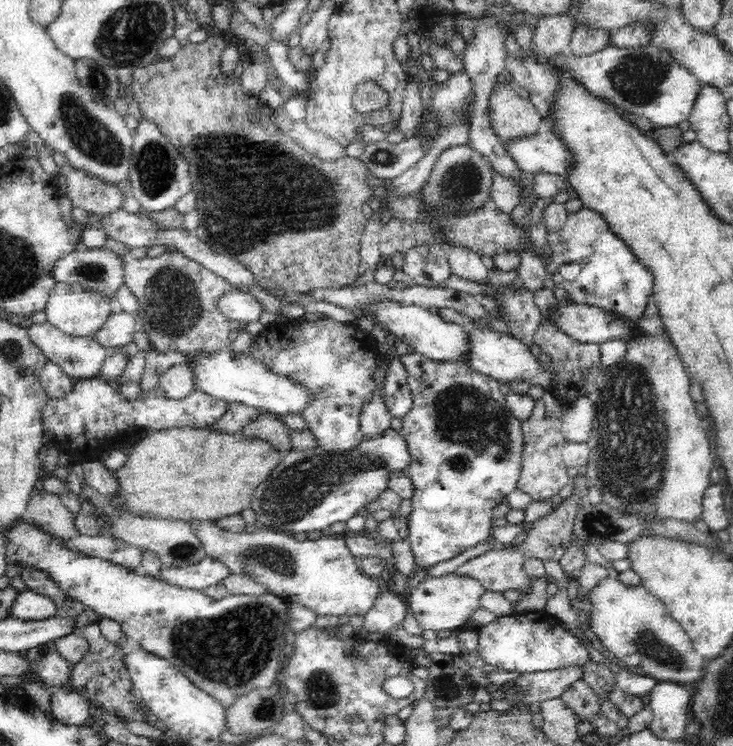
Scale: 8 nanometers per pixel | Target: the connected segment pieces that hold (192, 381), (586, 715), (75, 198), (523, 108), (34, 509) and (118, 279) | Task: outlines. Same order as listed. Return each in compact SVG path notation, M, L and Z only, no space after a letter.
M188 362L170 366L162 372L158 385L170 398L186 398L192 391L196 391L196 371Z
M582 679L572 684L559 698L577 714L580 721L589 721L594 715L601 712L599 709L600 698Z
M72 169L65 177L66 195L76 208L81 208L85 213L106 218L124 208L126 192L122 190L122 185L82 169Z
M497 84L488 100L490 125L504 144L543 130L542 115L530 101L522 100L514 87Z
M41 485L31 490L27 516L57 539L74 539L80 535L74 526L73 514L64 506L60 495L46 492Z
M106 245L98 249L89 249L83 246L56 260L49 268L49 278L54 284L76 283L93 291L108 293L110 297L114 298L118 288L124 285L122 263L123 260L120 259L120 255L106 248Z

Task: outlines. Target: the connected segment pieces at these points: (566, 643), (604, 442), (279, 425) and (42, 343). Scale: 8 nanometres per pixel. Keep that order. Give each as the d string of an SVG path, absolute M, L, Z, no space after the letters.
M545 610L502 616L483 626L479 630L477 654L486 664L520 673L582 665L590 657L584 643Z
M664 331L658 336L651 336L641 333L636 336L628 344L628 352L626 358L618 364L614 364L605 374L604 383L599 386L597 391L597 398L594 400L595 404L595 422L594 428L591 430L590 438L587 440L587 445L590 447L591 456L587 463L587 470L585 476L588 478L590 485L596 486L602 492L602 502L604 506L617 510L622 514L640 518L640 521L649 522L664 522L676 520L678 522L685 522L686 524L696 524L702 520L702 507L704 502L704 493L710 486L710 472L714 468L714 458L712 458L712 446L710 446L710 438L706 431L706 422L695 406L694 400L690 397L691 380L685 366L678 356L676 349L672 345L669 336Z
M258 413L252 420L241 426L240 435L248 438L261 438L271 442L283 454L292 450L289 432L291 429L281 416L274 413Z
M45 321L44 323L34 323L28 327L28 335L38 346L46 358L62 367L68 376L77 379L92 378L98 376L102 365L108 358L108 347L102 346L94 338L81 336L70 336L58 330L55 326Z

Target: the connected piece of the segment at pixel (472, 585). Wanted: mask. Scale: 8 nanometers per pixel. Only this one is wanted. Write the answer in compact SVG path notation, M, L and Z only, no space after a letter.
M447 575L445 577L429 577L418 589L406 593L408 612L418 621L422 629L439 632L463 629L468 618L479 608L480 597L486 589L480 582L470 578Z

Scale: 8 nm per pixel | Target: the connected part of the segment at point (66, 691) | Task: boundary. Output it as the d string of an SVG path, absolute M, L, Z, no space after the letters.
M70 686L51 690L51 714L56 721L65 725L88 725L91 702Z

